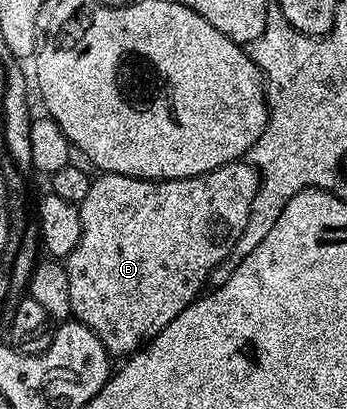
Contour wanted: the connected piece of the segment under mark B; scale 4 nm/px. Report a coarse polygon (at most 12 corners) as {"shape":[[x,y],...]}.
{"shape":[[247,161],[92,178],[72,316],[127,357],[235,250]]}

